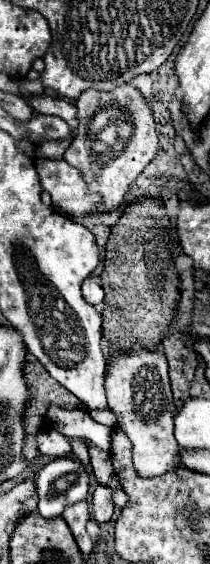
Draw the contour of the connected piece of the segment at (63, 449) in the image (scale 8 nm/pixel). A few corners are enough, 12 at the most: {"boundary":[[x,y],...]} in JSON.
{"boundary":[[50,426],[36,434],[40,454],[60,458],[72,444]]}

